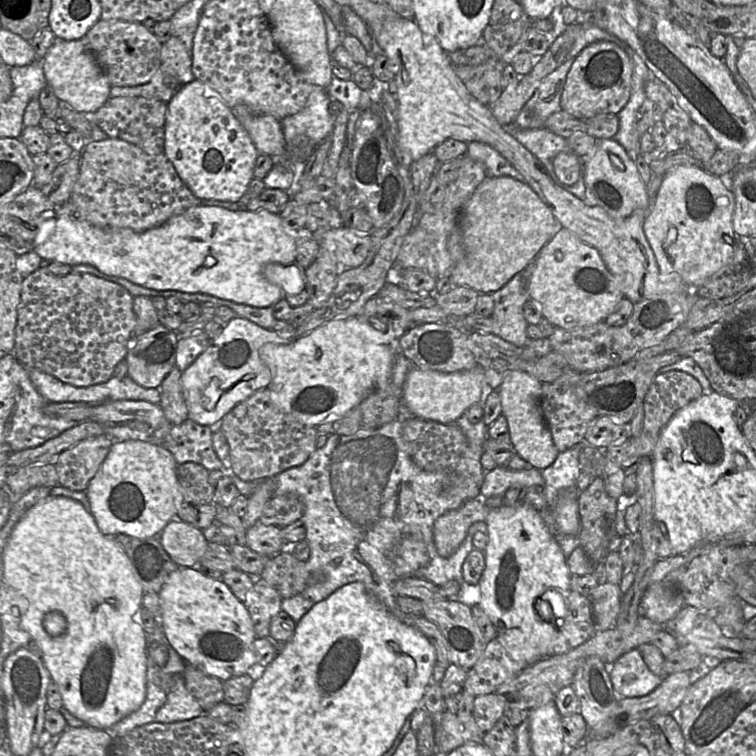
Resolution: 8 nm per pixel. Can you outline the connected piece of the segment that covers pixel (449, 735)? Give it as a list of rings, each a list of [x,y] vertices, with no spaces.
[[[420,710],[411,721],[410,729],[417,732],[426,718],[431,717],[435,726],[435,740],[439,750],[450,753],[469,741],[482,743],[483,732],[474,717],[459,718],[457,714],[444,712],[429,714]]]

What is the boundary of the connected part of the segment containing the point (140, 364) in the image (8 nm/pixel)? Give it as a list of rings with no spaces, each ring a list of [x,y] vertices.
[[[161,323],[138,336],[128,350],[128,376],[145,388],[158,388],[174,368],[178,339]]]

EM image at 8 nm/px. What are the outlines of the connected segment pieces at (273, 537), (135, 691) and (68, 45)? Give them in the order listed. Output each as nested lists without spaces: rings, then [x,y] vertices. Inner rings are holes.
[[[258,521],[246,532],[246,546],[258,554],[273,556],[287,546],[283,540],[282,528],[279,526]]]
[[[49,496],[32,506],[14,526],[3,550],[2,560],[5,581],[15,592],[15,606],[18,607],[21,625],[41,648],[42,661],[50,673],[51,680],[59,688],[63,707],[87,726],[104,730],[108,730],[116,722],[137,711],[146,699],[147,682],[147,636],[140,620],[144,591],[133,573],[128,556],[115,538],[106,536],[99,530],[91,512],[87,511],[80,502],[63,496]],[[53,611],[63,614],[67,621],[66,632],[57,637],[49,635],[43,626],[45,615]]]
[[[56,38],[43,59],[47,85],[59,100],[69,104],[77,112],[91,116],[110,98],[112,85],[82,40]]]

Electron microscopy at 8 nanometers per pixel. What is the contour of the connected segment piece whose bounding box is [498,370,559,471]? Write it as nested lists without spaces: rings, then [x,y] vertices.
[[[512,370],[506,373],[498,390],[501,398],[502,415],[507,420],[515,452],[540,471],[553,464],[559,451],[553,443],[551,432],[541,412],[542,383],[524,371]]]

